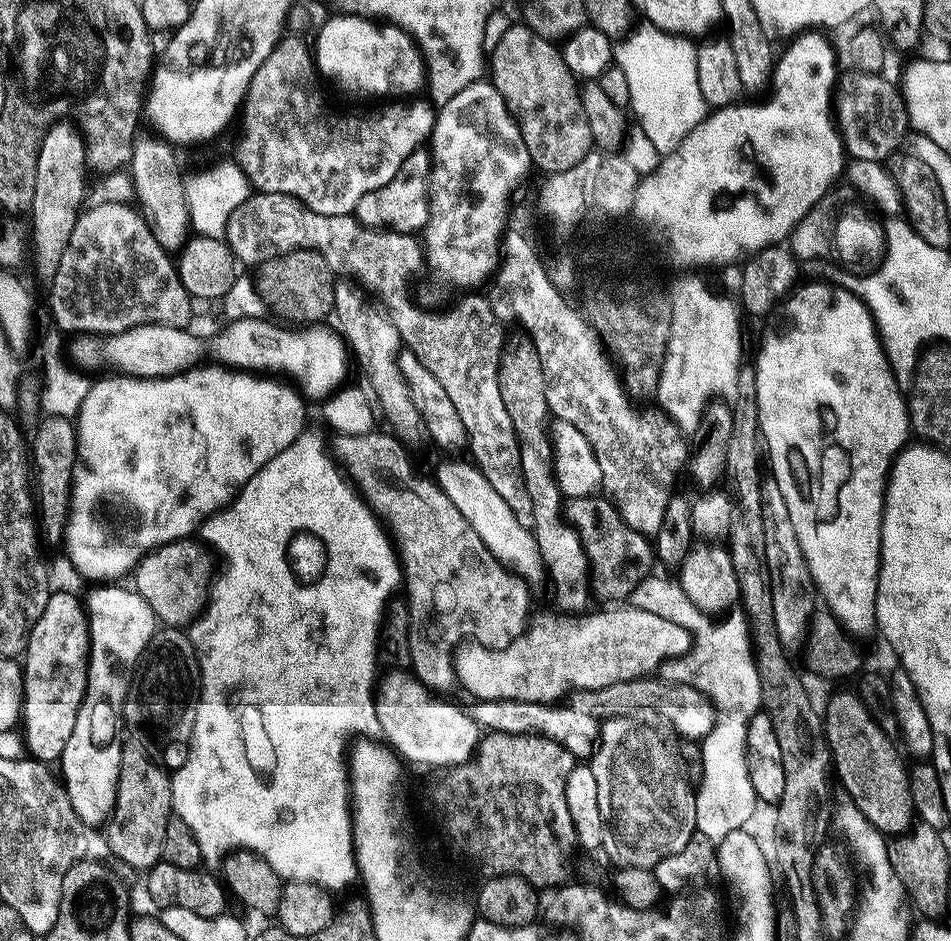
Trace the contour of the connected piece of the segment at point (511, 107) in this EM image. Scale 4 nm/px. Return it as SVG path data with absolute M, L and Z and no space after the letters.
M512 22L490 54L490 82L502 94L508 112L516 120L533 165L544 174L569 170L593 151L590 122L582 110L577 77L566 66L561 51L523 22Z

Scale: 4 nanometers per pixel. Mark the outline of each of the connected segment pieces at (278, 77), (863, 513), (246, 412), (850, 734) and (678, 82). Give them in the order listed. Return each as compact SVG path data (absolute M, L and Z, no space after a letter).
M296 34L285 35L277 42L270 58L258 66L250 89L252 121L240 144L238 163L256 192L295 196L318 214L346 216L355 213L362 194L370 194L370 190L378 190L378 186L386 186L386 182L395 178L402 162L423 145L420 144L423 140L425 143L431 137L437 109L431 103L422 104L413 99L411 102L389 103L392 104L389 108L369 116L331 116L324 109L324 100L316 89L313 53L300 39Z
M828 282L823 283L824 284L804 285L801 283L795 291L784 296L782 302L777 303L767 317L767 320L769 319L768 325L765 326L764 333L760 336L760 353L757 354L756 358L754 357L757 382L757 422L759 424L759 435L762 437L763 447L764 444L768 447L768 460L772 463L772 472L770 472L771 479L776 480L778 482L778 490L782 490L782 498L786 504L790 522L793 523L794 534L798 534L798 542L802 546L802 554L808 563L808 569L812 575L812 583L818 593L819 599L823 601L823 603L824 600L828 603L825 604L827 611L831 612L832 615L840 621L840 625L842 625L847 632L852 633L853 637L861 638L860 636L870 635L876 628L876 583L878 582L878 574L880 573L880 531L882 530L882 522L884 521L886 489L888 486L888 477L892 471L892 463L896 457L900 455L905 445L909 443L908 436L910 437L910 425L908 422L908 401L905 393L902 391L902 385L896 381L896 375L893 374L892 368L888 364L888 355L884 353L884 346L880 343L880 334L876 331L876 323L872 321L872 314L868 311L868 307L852 292L847 292L846 289L839 286L833 286Z
M197 366L181 371L175 376L163 378L120 378L122 380L95 381L94 386L89 387L88 396L82 402L78 413L78 467L72 473L72 508L68 512L68 531L66 533L66 545L72 555L72 564L80 572L88 572L92 580L100 580L104 572L113 572L116 576L124 576L139 563L143 556L147 556L153 548L161 548L163 544L174 544L188 538L195 533L200 525L209 516L217 515L228 507L236 498L236 493L243 488L244 483L258 470L270 462L286 446L294 442L294 438L301 436L305 431L304 403L305 397L291 383L279 384L279 379L269 378L264 374L253 374L247 370L237 370L227 366L215 366L216 368L203 368Z
M855 691L836 692L829 698L828 705L824 708L824 736L835 779L837 776L841 786L848 791L847 799L881 834L907 833L914 822L912 796L908 793L909 773L900 765L900 756L892 745L895 743L882 734L882 730L874 722L874 718L866 710L866 706Z
M647 22L641 25L641 28L633 27L613 47L612 58L615 67L626 74L632 99L630 112L636 115L649 146L659 154L667 154L704 121L709 106L698 87L696 44L687 36L663 32Z

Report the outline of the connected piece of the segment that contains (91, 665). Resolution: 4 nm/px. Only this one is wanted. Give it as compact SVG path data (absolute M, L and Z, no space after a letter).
M131 587L100 588L96 596L86 600L86 629L90 651L88 653L88 685L84 689L84 697L74 722L74 734L70 742L66 742L66 750L59 758L58 766L64 769L62 783L78 818L82 818L85 826L92 826L95 820L107 821L112 807L116 804L116 787L120 777L120 745L121 737L116 737L120 728L120 712L112 703L120 696L120 684L116 679L123 672L131 673L140 663L140 656L145 646L158 631L158 621L150 610L148 603Z

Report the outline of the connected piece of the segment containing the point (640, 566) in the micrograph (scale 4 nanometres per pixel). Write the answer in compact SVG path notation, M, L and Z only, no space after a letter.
M574 496L563 505L562 512L579 534L588 556L591 595L595 599L597 596L600 600L612 600L608 602L627 601L644 577L653 571L654 548L649 537L630 527L607 498Z

